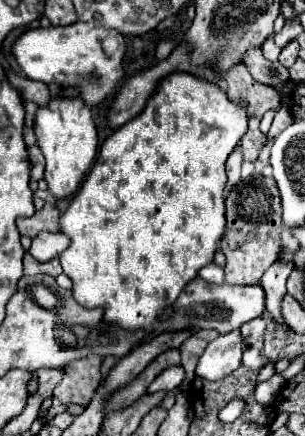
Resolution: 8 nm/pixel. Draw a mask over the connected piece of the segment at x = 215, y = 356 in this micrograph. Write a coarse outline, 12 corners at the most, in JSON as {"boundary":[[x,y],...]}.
{"boundary":[[241,330],[215,338],[195,376],[221,380],[241,366]]}

